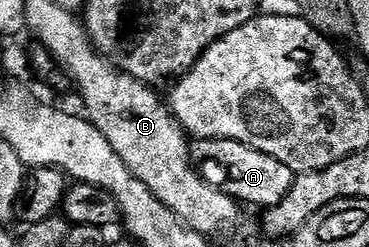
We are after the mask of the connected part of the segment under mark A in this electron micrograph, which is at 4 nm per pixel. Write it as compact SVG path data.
M197 139L192 144L191 155L194 160L206 159L209 163L218 163L225 170L226 183L224 190L238 204L250 203L253 207L268 209L279 205L283 197L293 187L295 172L287 169L283 161L275 161L275 157L267 157L267 153L259 153L259 149L251 149L239 141L230 139Z

